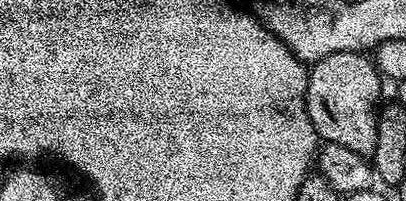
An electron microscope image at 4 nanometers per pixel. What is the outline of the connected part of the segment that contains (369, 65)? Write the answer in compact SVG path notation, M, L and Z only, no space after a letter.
M335 52L312 63L305 107L318 139L322 143L343 144L343 148L351 148L356 154L372 155L381 85L383 79L372 57L361 52Z

